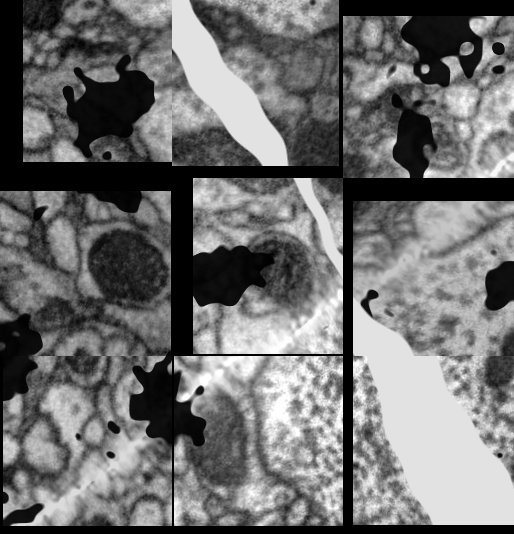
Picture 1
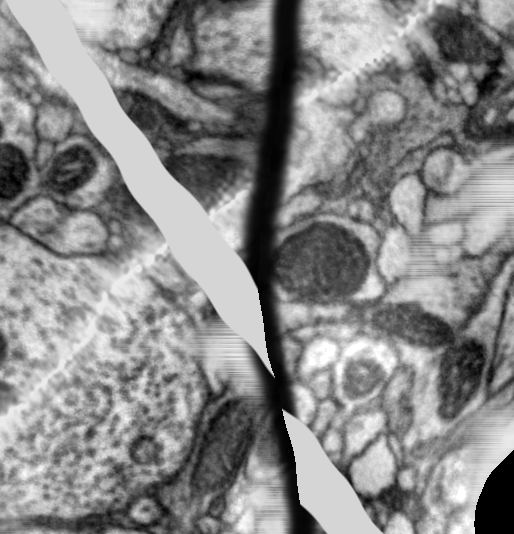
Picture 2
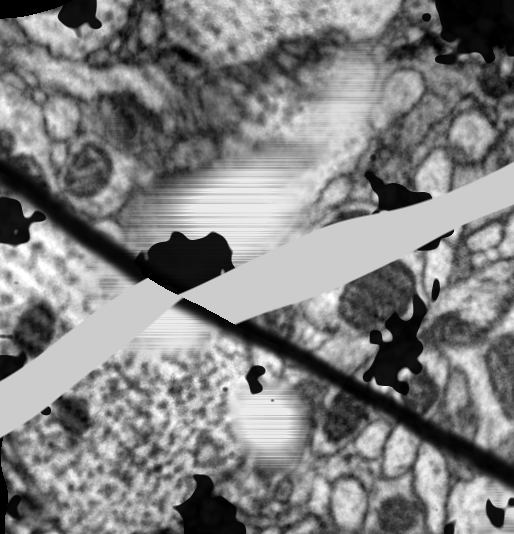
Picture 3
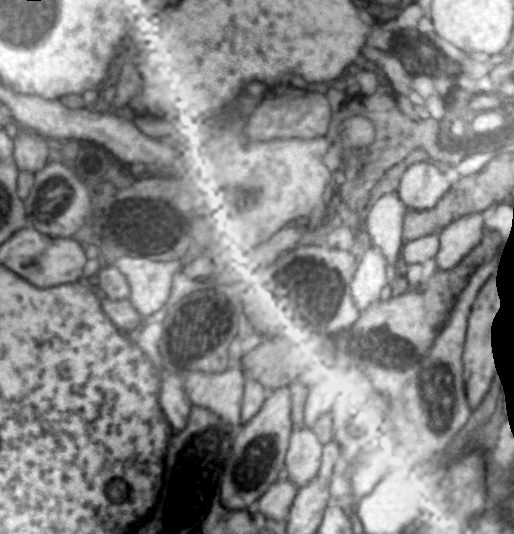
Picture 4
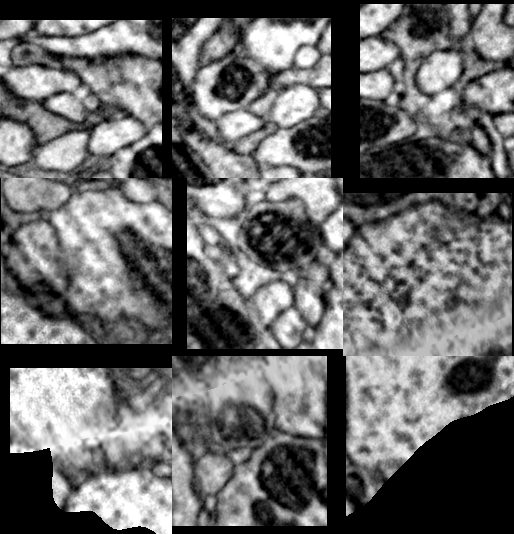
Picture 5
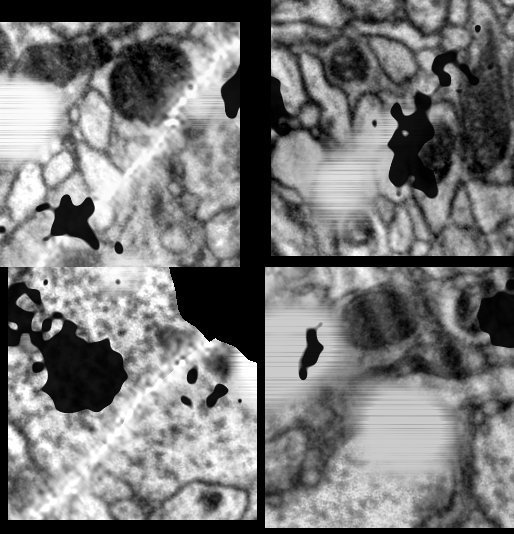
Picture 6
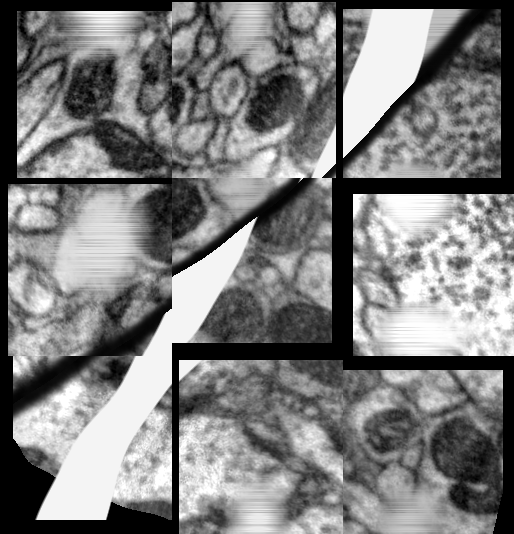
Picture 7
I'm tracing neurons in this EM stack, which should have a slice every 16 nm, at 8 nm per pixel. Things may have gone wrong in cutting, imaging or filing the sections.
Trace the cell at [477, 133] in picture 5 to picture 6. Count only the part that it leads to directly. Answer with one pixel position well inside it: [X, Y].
[455, 38]

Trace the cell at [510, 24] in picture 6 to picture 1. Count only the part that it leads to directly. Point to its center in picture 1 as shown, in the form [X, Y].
[295, 513]

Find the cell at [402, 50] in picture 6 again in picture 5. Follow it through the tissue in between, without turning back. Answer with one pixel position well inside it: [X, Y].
[439, 69]

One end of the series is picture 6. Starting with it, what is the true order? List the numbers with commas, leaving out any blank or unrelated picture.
6, 4, 2, 7, 3, 1, 5

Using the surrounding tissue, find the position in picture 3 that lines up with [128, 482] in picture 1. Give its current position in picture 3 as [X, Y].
[367, 462]

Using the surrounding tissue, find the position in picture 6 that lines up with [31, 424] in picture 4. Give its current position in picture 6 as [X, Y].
[139, 371]

